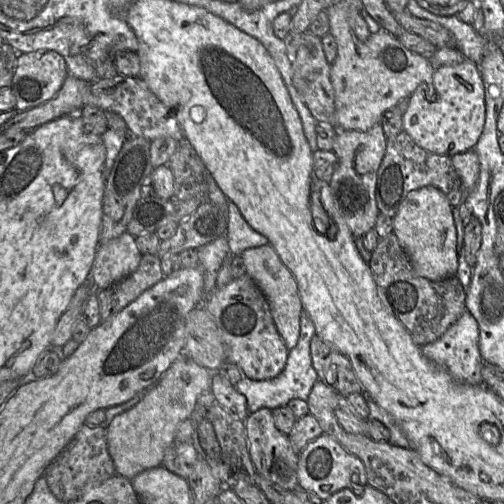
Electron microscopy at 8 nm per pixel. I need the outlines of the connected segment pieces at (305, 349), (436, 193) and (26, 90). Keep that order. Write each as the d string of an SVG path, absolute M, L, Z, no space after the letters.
M303 309L300 317L300 335L297 345L289 350L285 368L275 378L269 380L252 380L245 376L236 384L235 388L245 396L249 413L254 413L261 408L275 409L287 406L292 399L307 400L311 390L319 379L312 365L310 342L316 334L315 326Z
M425 186L409 192L401 202L392 222L393 234L397 237L417 275L430 281L440 281L456 276L457 234L452 206L439 189Z
M52 50L20 53L12 80L15 110L23 112L52 99L69 72L64 58Z

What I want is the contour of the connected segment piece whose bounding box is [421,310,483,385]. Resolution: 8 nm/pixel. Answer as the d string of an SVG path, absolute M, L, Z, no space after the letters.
M465 310L439 339L422 346L421 350L426 358L445 369L456 381L470 385L483 385L481 375L483 359L479 351L479 326L469 311Z

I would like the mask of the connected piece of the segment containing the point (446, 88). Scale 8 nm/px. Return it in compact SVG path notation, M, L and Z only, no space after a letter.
M469 59L452 66L435 68L431 84L436 100L428 102L423 93L428 83L421 83L411 94L402 116L403 131L420 148L437 155L452 157L474 149L485 123L485 92L478 65Z

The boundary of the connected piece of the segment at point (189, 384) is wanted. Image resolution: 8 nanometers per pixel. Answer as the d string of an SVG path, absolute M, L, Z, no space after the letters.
M183 355L135 407L112 420L106 428L107 445L116 474L132 480L144 470L162 465L167 449L175 441L178 426L190 418L199 397L210 391L211 377L211 371Z

